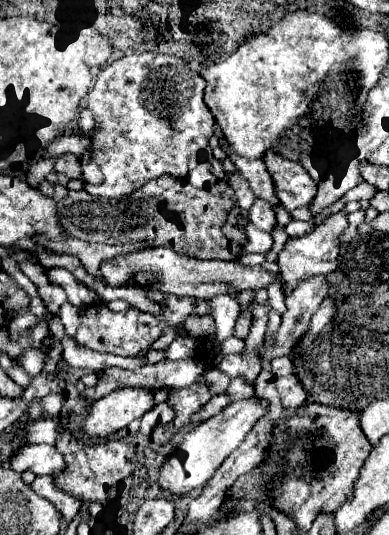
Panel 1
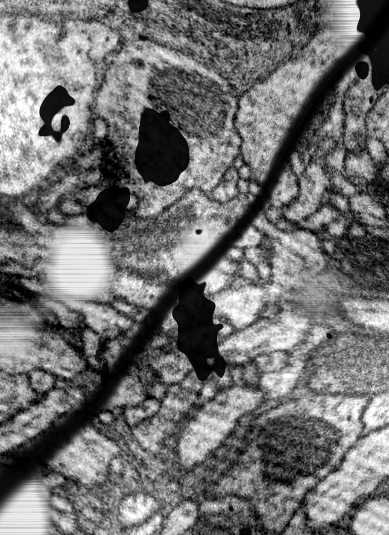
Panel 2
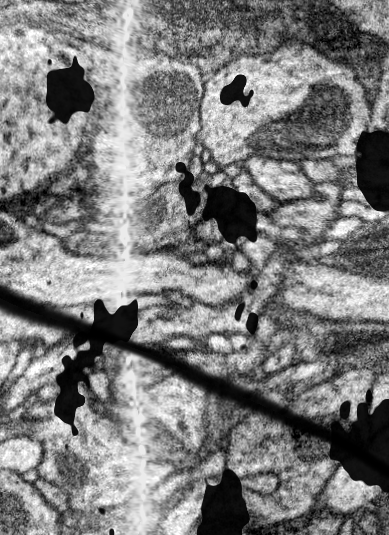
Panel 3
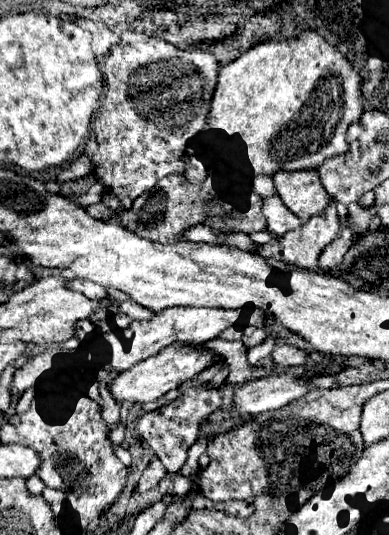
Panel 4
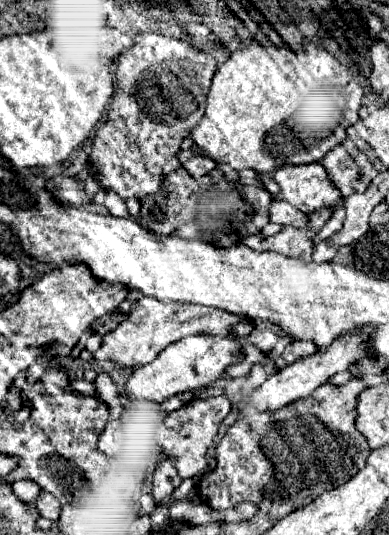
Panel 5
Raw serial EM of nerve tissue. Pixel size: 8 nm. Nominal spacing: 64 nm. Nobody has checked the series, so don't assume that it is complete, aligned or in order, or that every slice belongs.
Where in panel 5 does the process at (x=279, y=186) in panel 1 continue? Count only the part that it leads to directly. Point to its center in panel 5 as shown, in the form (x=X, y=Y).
(x=308, y=188)

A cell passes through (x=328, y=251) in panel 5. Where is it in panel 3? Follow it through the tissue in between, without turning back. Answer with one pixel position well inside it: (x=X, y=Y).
(x=347, y=226)

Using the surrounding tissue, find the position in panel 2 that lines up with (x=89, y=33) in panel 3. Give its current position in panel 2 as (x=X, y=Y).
(x=94, y=11)

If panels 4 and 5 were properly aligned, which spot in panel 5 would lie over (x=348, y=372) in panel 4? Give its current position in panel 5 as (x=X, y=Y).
(x=347, y=366)

